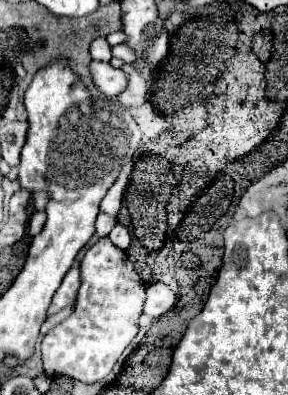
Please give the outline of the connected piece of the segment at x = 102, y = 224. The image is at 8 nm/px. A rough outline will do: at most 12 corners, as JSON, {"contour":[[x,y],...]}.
{"contour":[[100,211],[95,236],[108,236],[116,219]]}

